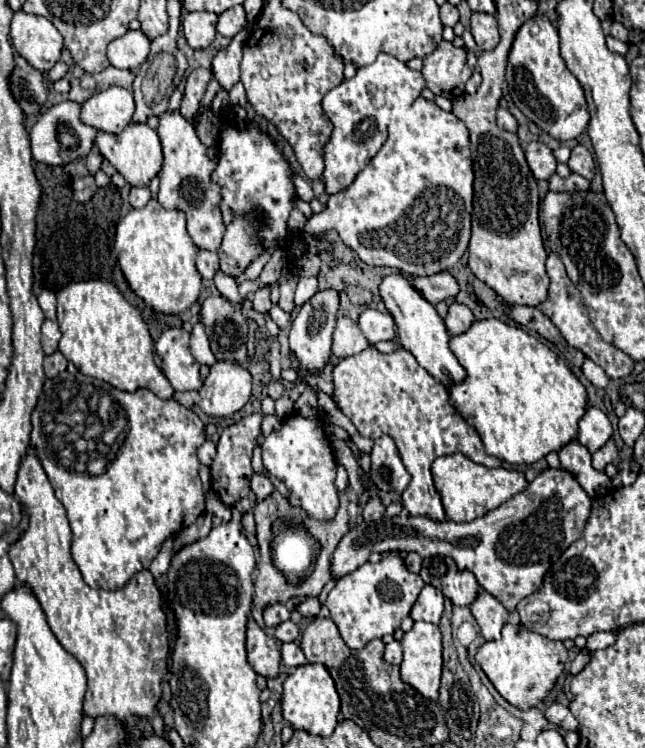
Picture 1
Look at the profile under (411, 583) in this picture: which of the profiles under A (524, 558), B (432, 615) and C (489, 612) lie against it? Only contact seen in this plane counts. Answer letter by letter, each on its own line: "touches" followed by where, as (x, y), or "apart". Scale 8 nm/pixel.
A: touches (353, 570)
B: touches (416, 599)
C: apart

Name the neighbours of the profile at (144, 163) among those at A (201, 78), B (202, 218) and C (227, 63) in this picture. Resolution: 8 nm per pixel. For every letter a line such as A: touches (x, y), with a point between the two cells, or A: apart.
A: apart
B: touches (161, 149)
C: apart

